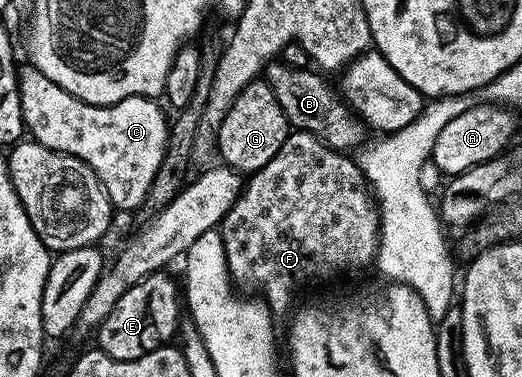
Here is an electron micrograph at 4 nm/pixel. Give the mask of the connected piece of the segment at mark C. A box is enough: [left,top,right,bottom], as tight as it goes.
[18,67,169,210]

